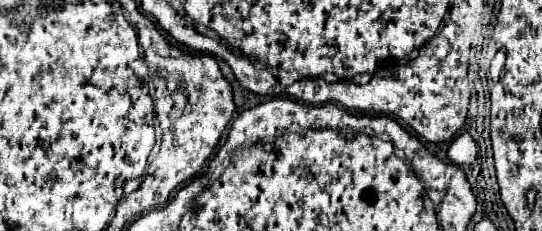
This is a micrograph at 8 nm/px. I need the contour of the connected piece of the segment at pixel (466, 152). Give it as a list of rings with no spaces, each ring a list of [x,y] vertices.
[[[463,132],[459,136],[453,138],[453,142],[449,144],[447,148],[447,158],[453,162],[453,164],[469,164],[469,162],[475,162],[477,160],[477,144],[475,140]]]

